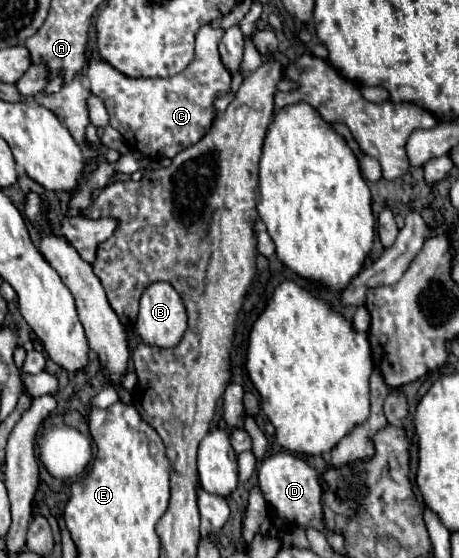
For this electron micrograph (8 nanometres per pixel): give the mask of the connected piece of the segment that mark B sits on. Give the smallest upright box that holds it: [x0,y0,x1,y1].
[136,282,186,348]

